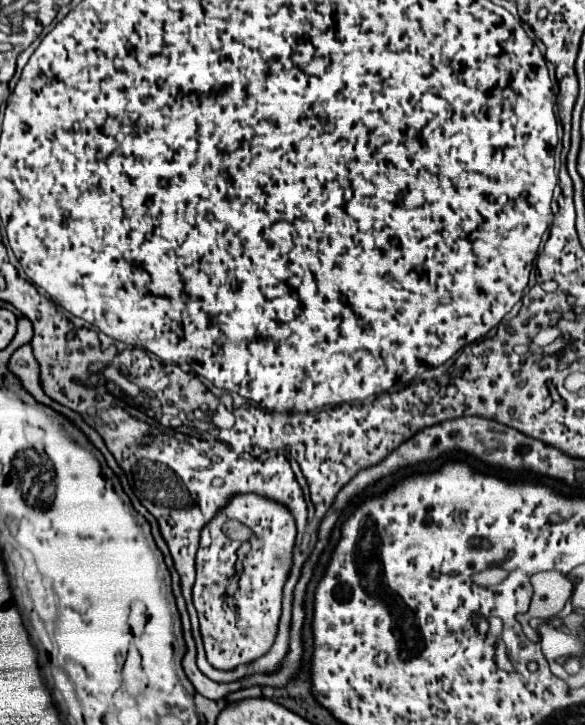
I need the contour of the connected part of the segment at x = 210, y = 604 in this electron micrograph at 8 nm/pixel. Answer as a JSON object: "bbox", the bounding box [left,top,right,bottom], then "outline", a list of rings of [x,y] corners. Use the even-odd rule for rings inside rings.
{"bbox":[193,494,295,670],"outline":[[[235,494],[201,530],[199,548],[195,556],[195,586],[193,604],[199,616],[201,638],[211,666],[219,670],[231,670],[243,662],[251,662],[263,656],[277,634],[277,622],[281,614],[281,590],[291,566],[291,550],[295,544],[295,518],[291,510],[267,496],[259,494]],[[225,520],[239,520],[247,524],[255,536],[251,538],[251,550],[243,562],[243,574],[235,592],[233,606],[225,604],[225,586],[229,584],[229,562],[237,560],[239,542],[229,540],[223,534]]]}

